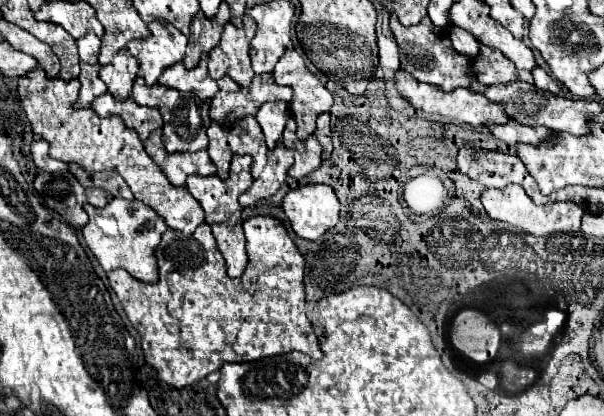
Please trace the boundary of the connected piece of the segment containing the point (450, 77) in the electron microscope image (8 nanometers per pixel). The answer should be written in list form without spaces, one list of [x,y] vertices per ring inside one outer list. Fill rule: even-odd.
[[[391,16],[391,30],[393,30],[395,40],[399,44],[401,70],[411,72],[411,76],[415,76],[419,82],[437,84],[443,90],[451,90],[457,86],[469,88],[469,80],[467,80],[469,60],[451,46],[449,30],[435,28],[431,24],[429,16],[425,16],[417,26],[403,26],[403,24],[399,24],[399,20],[395,20],[395,16]]]

